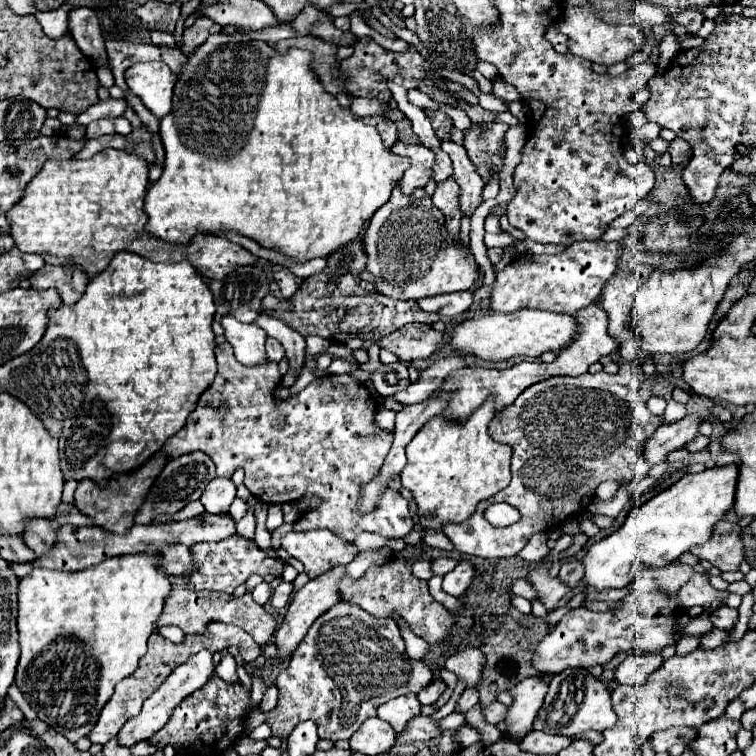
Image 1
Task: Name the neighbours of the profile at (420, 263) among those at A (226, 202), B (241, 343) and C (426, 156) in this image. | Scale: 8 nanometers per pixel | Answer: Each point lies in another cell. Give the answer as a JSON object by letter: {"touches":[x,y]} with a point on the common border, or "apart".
{"A":{"touches":[378,208]},"B":"apart","C":{"touches":[407,194]}}

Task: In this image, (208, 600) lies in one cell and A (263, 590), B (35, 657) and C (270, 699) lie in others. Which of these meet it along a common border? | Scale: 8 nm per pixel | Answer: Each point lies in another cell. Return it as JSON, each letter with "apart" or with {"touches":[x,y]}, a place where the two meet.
{"A":{"touches":[255,601]},"B":{"touches":[162,608]},"C":"apart"}

